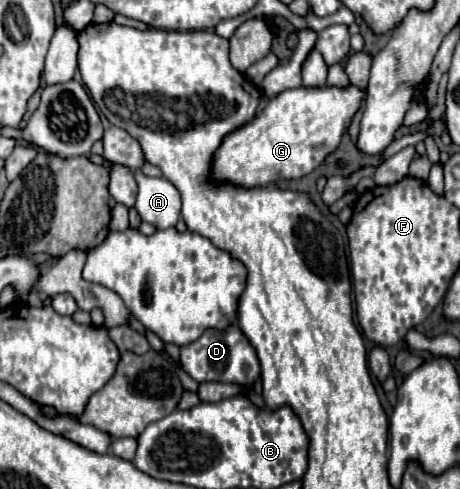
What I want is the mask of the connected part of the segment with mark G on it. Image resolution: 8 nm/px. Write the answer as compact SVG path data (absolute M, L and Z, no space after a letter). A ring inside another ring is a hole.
M348 84L346 88L292 88L274 96L252 122L228 134L214 156L212 178L236 186L268 186L276 180L302 178L314 172L330 154L334 154L348 132L354 112L360 110L366 90Z

